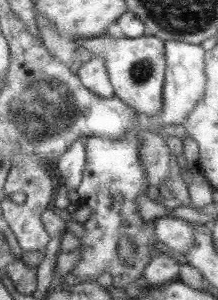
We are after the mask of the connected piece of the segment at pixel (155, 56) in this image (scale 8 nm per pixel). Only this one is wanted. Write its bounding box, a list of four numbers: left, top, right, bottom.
[71,34,165,118]

